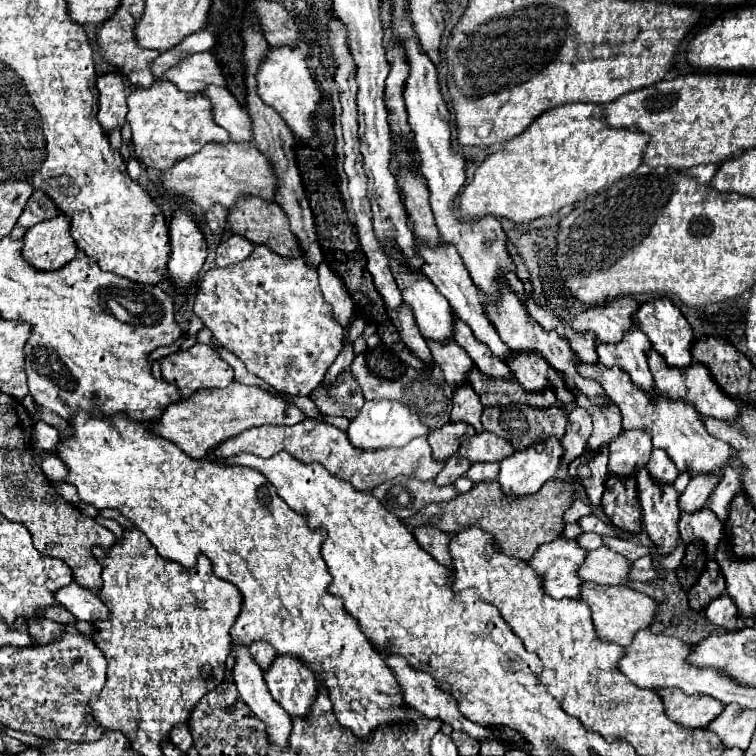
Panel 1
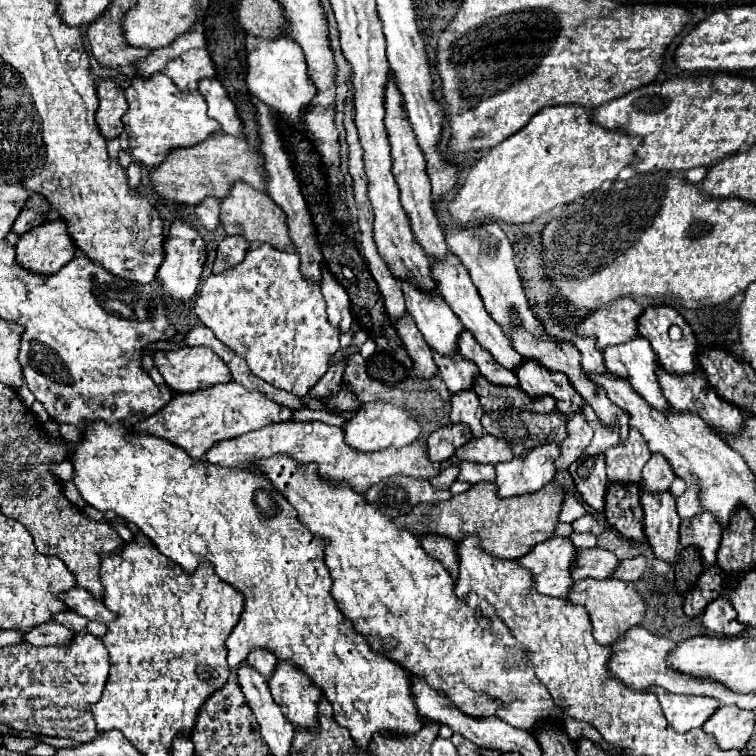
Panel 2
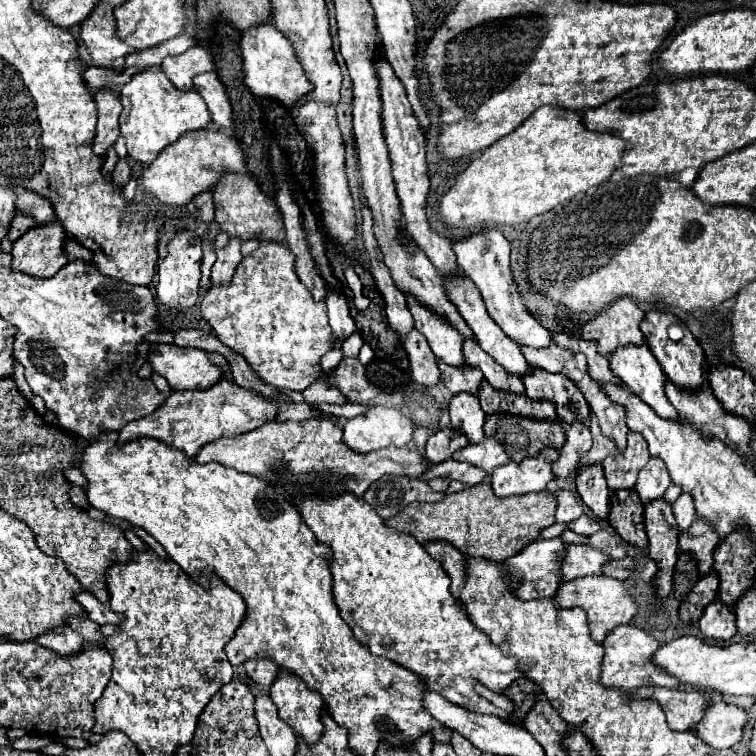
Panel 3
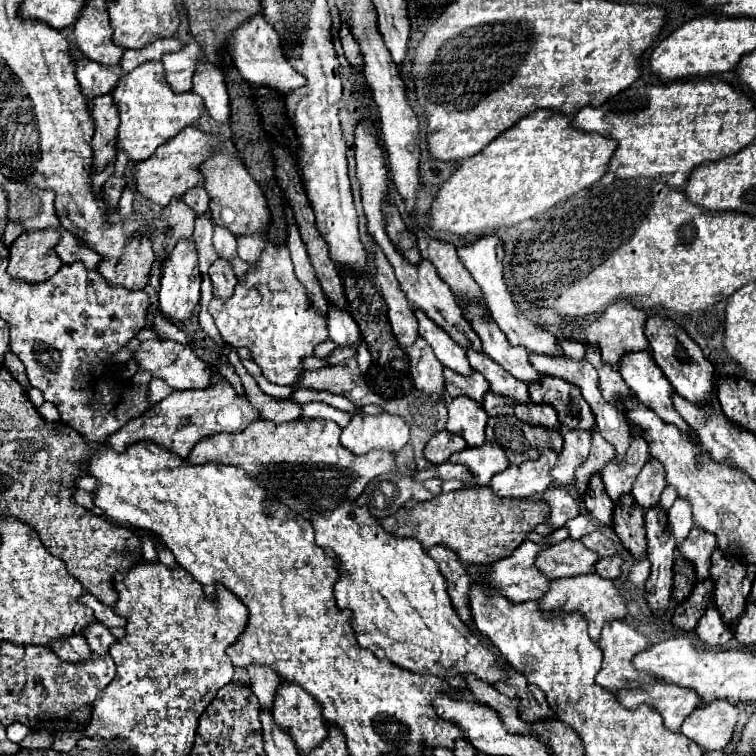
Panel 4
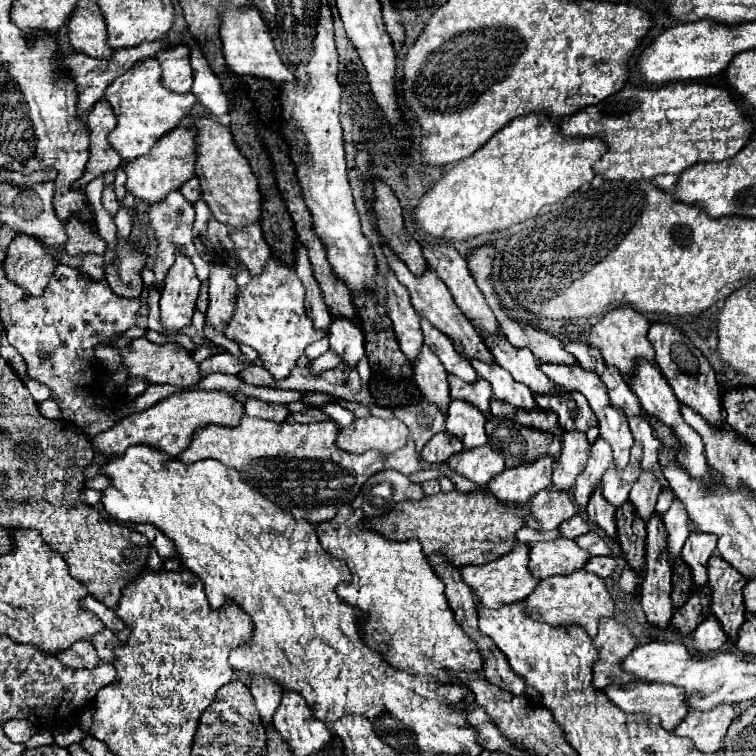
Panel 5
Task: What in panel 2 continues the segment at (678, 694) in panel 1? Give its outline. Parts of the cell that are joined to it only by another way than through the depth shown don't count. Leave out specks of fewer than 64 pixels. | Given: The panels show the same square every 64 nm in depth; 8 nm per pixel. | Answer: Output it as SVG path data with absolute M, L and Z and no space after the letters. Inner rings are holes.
M652 688L652 692L656 692L662 704L666 700L666 706L662 706L664 716L670 722L670 726L676 728L678 732L702 728L702 724L722 706L720 702L716 702L716 698L708 698L708 696L672 694L664 688Z

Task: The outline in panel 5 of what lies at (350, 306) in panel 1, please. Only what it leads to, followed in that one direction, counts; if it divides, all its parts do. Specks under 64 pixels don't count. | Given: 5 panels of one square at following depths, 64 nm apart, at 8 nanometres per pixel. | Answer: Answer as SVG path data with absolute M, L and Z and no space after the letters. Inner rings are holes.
M332 318L328 340L330 348L338 352L348 366L356 366L364 356L364 334L360 326L356 326L356 322L350 318Z

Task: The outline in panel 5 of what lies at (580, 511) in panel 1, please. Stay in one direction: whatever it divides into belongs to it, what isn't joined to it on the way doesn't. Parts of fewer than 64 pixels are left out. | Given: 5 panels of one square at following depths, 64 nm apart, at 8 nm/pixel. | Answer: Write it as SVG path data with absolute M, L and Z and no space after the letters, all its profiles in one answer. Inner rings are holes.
M552 490L538 492L536 498L530 502L530 510L532 516L542 524L542 530L554 530L560 526L560 522L578 514L576 504L566 492Z

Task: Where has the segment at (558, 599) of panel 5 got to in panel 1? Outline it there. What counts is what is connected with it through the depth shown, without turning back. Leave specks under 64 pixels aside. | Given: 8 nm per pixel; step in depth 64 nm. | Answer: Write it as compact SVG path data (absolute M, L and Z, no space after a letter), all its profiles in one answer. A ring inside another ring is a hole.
M584 582L580 598L592 608L594 626L600 640L616 642L620 646L628 646L634 640L634 634L642 628L648 628L658 612L658 604L654 598L648 598L646 594L640 594L638 590L626 586L600 586L594 582Z

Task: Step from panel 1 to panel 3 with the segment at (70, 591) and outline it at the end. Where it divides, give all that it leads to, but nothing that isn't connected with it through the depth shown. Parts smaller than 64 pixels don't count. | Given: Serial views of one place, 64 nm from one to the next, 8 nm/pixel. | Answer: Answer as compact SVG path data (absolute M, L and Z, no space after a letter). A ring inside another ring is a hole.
M82 590L80 594L76 594L76 602L84 608L86 616L96 622L96 624L118 624L124 616L116 614L110 610L108 604L102 604L94 594L88 594L86 590Z

